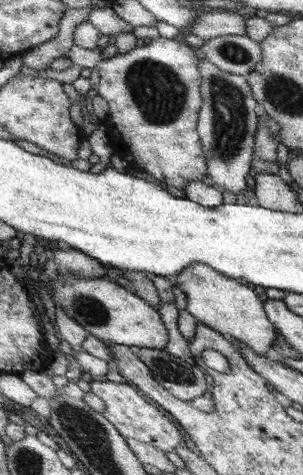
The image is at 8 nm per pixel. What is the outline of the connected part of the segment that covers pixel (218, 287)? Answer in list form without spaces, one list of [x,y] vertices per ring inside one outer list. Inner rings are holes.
[[[192,263],[182,272],[174,276],[175,282],[186,296],[187,309],[198,322],[218,331],[231,340],[242,341],[258,355],[266,356],[272,342],[276,344],[276,330],[273,322],[268,322],[268,314],[264,312],[265,305],[252,286],[242,286],[236,279],[228,278],[224,273],[210,268],[210,265]]]

